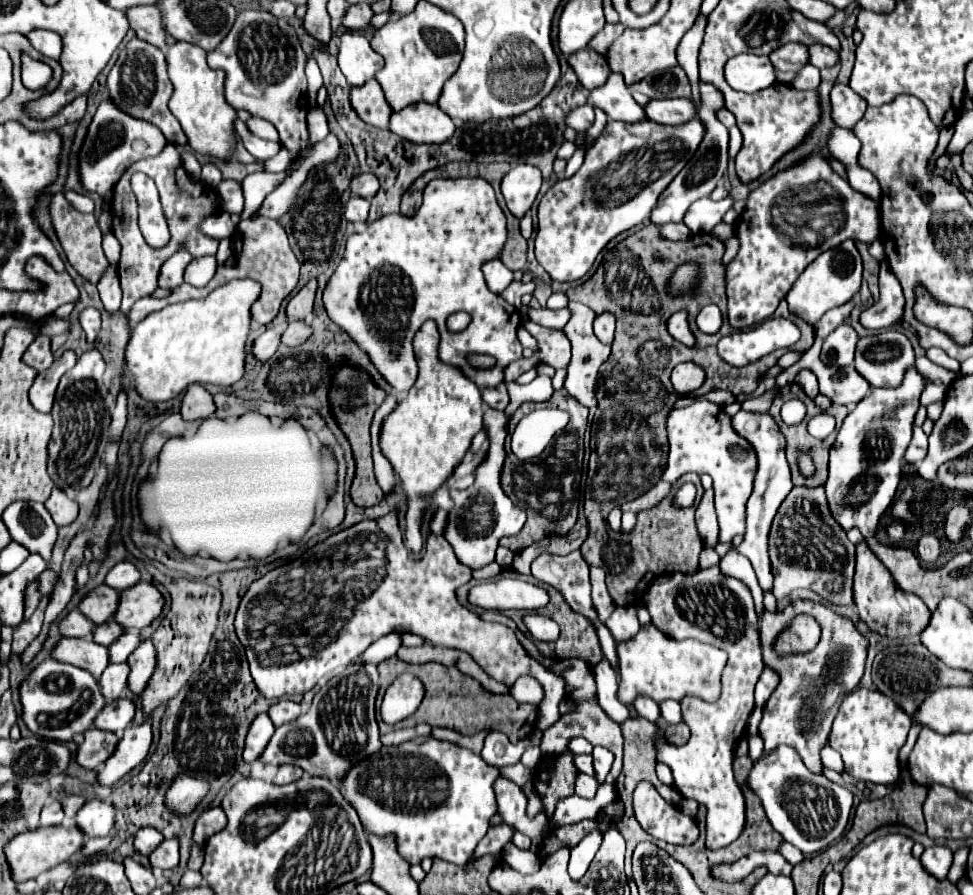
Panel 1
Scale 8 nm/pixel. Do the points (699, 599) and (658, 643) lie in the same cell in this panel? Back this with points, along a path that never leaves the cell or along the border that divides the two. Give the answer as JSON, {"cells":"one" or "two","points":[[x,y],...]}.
{"cells":"two","points":[[651,624],[657,627],[661,633],[667,635],[667,637],[675,639],[675,641],[696,639],[697,641],[718,647],[725,652]]}

